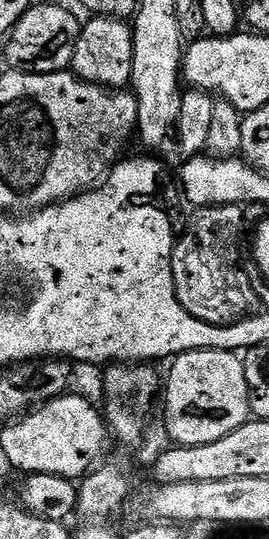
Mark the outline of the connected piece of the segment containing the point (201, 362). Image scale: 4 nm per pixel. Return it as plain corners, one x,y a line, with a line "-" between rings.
216,347
185,351
169,365
169,376
163,379
165,431
176,446
211,445
211,441
219,441
219,437
227,437
250,422
245,360
238,352
218,351

